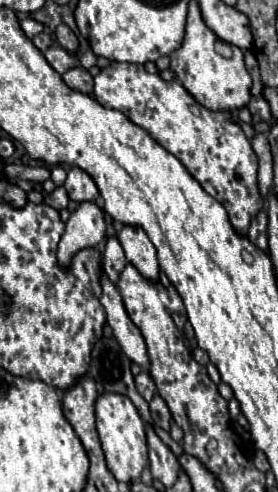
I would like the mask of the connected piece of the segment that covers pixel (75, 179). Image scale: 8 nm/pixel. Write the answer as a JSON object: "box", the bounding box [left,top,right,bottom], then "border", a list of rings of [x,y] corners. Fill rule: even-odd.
{"box":[64,168,98,202],"border":[[[70,168],[68,178],[64,182],[64,188],[74,202],[86,202],[86,200],[96,200],[98,198],[98,188],[94,180],[80,168]]]}

